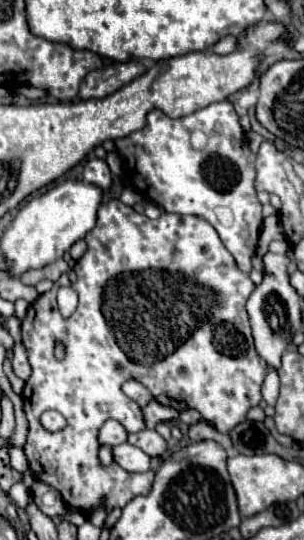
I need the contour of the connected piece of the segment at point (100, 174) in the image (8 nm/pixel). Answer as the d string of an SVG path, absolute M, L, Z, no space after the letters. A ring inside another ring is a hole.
M89 157L87 163L85 163L85 169L83 169L83 179L103 191L111 189L113 185L113 177L111 177L111 171L107 167L105 161L97 159L97 157Z

